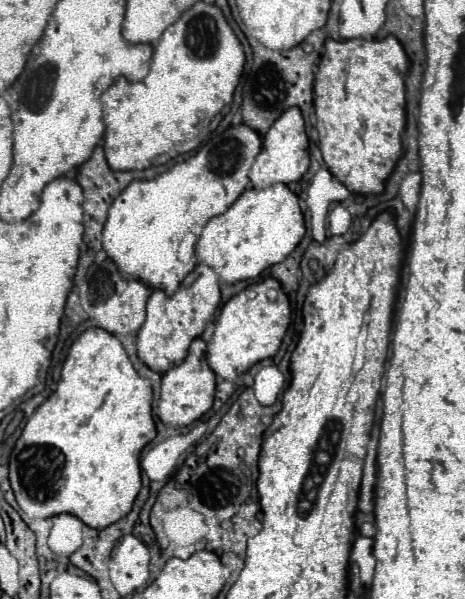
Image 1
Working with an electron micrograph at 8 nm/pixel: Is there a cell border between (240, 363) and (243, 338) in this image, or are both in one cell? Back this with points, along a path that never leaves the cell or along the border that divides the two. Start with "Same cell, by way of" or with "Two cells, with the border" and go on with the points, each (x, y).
Same cell, by way of (237, 354)

